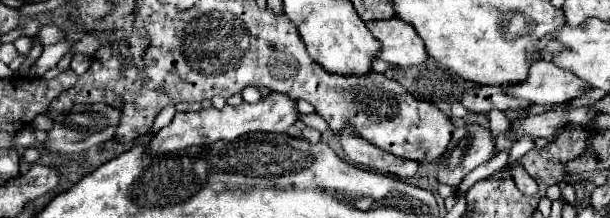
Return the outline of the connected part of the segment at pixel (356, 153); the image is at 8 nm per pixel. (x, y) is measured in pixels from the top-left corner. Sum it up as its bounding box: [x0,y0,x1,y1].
[340,127,418,177]

